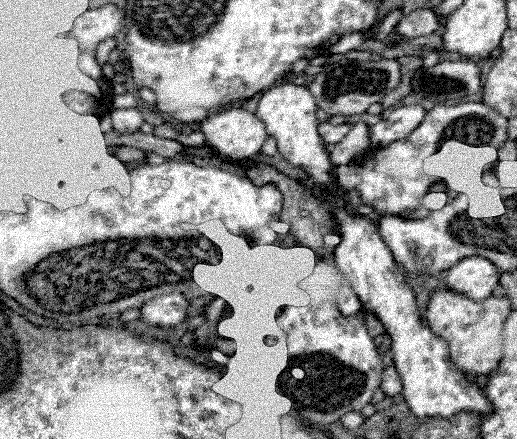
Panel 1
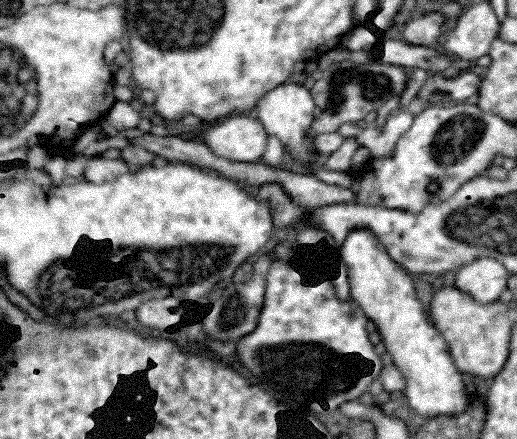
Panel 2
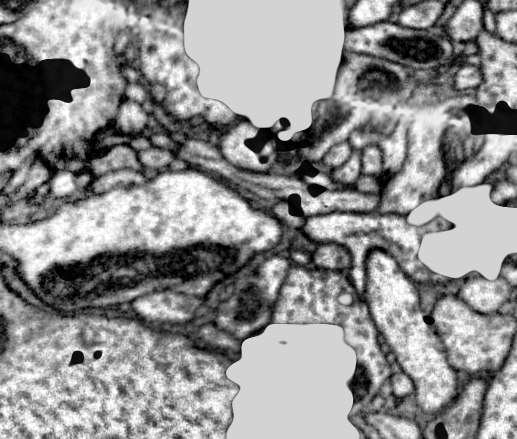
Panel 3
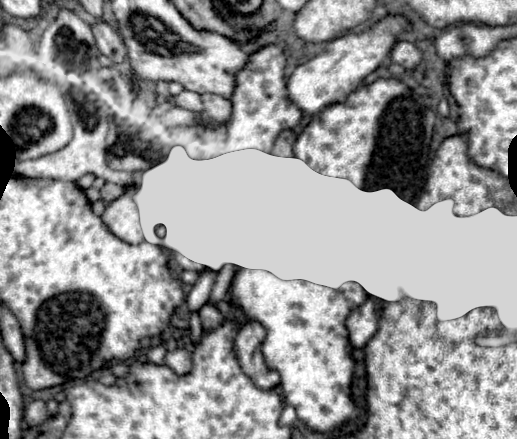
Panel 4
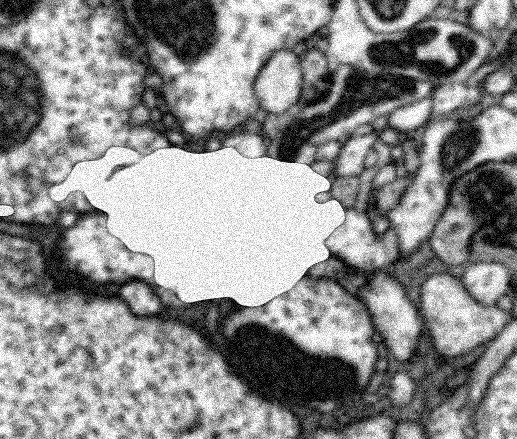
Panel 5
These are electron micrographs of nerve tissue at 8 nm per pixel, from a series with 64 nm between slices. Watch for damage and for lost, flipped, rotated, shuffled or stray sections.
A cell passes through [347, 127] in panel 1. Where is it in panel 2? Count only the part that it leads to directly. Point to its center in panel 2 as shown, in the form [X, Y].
[327, 143]

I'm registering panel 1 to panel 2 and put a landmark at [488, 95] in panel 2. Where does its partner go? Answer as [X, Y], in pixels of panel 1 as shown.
[498, 89]

